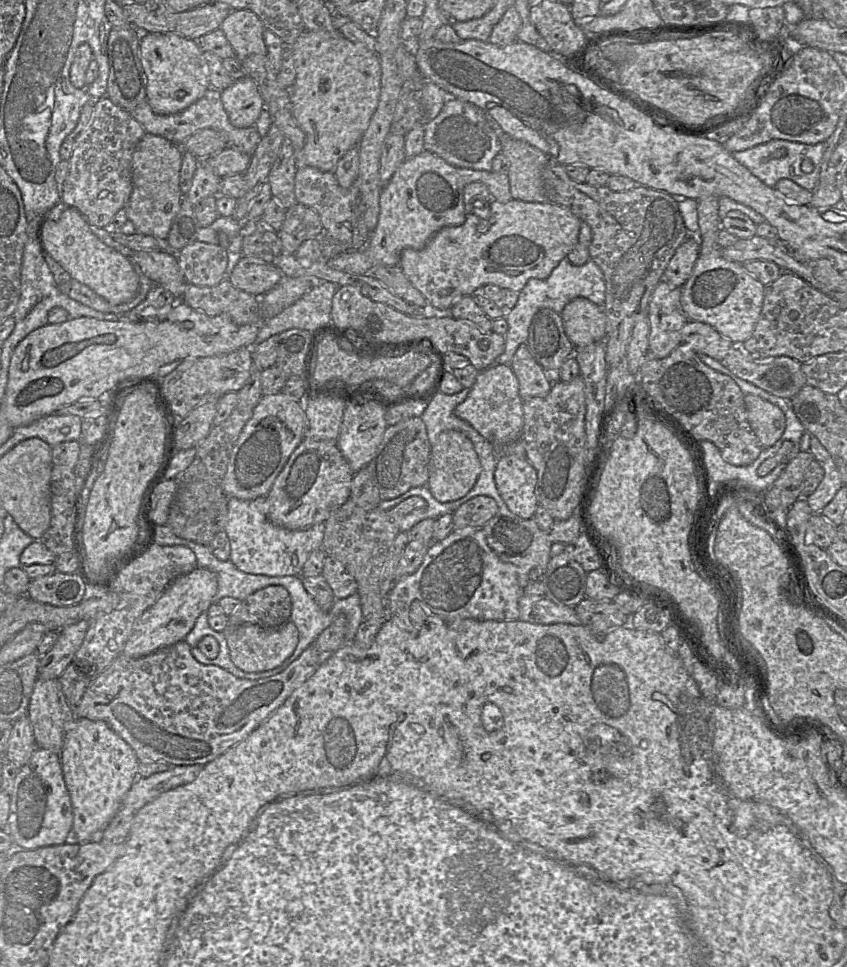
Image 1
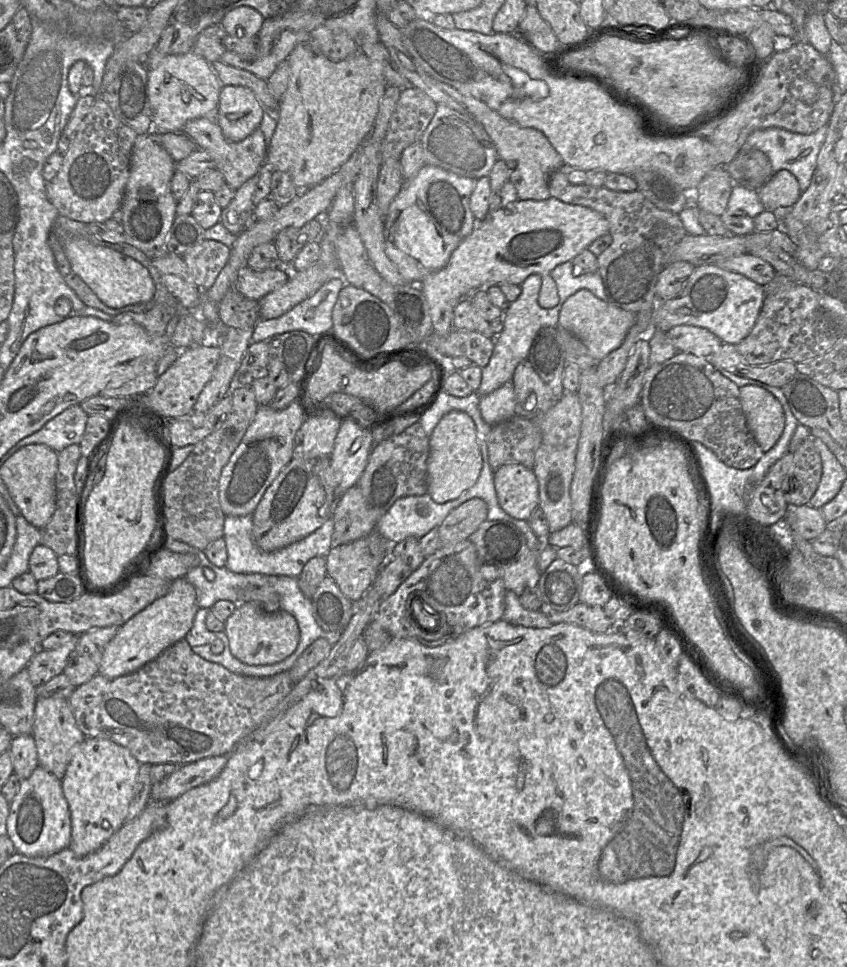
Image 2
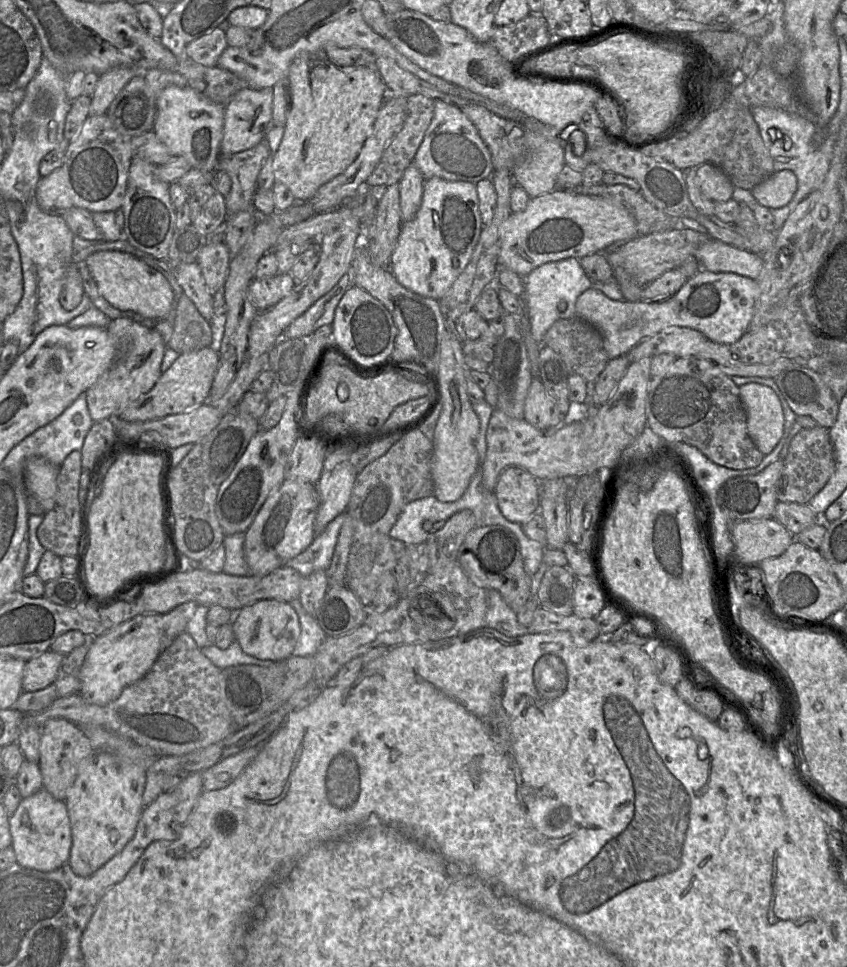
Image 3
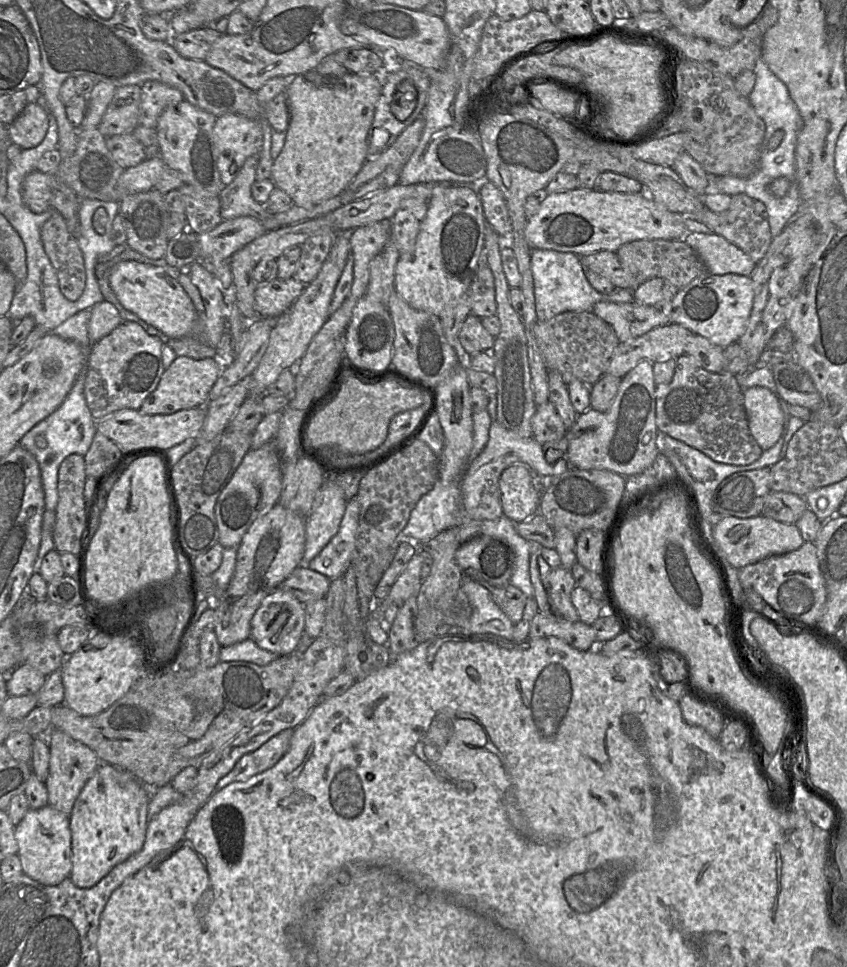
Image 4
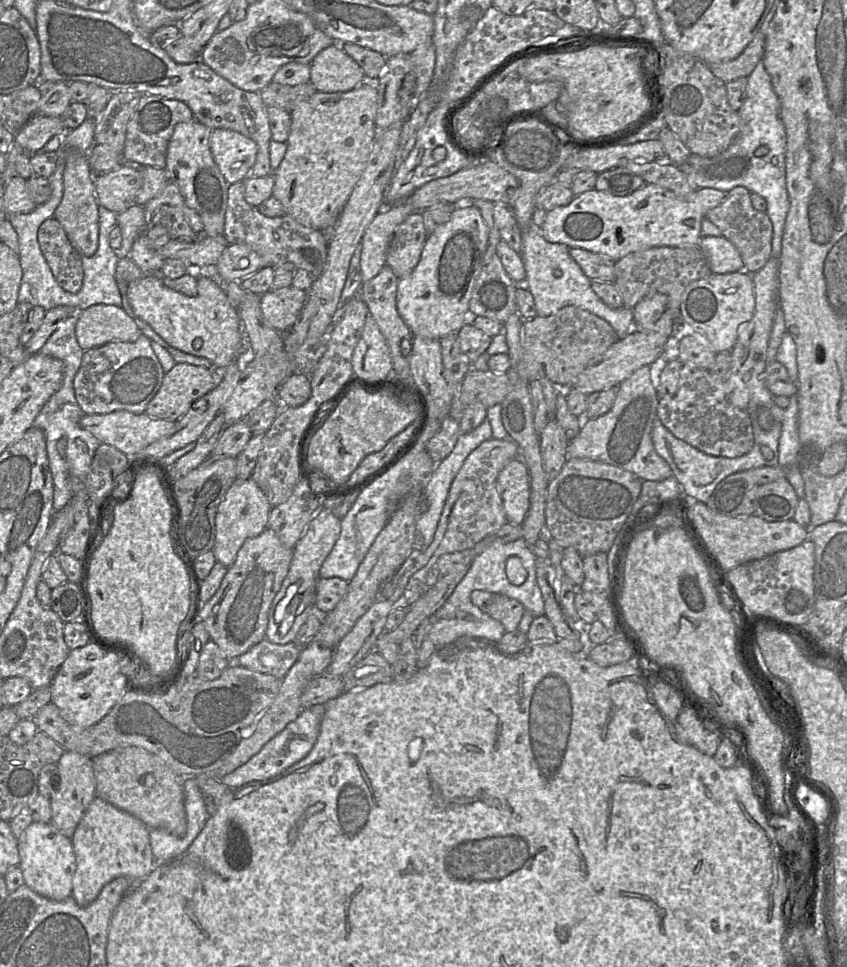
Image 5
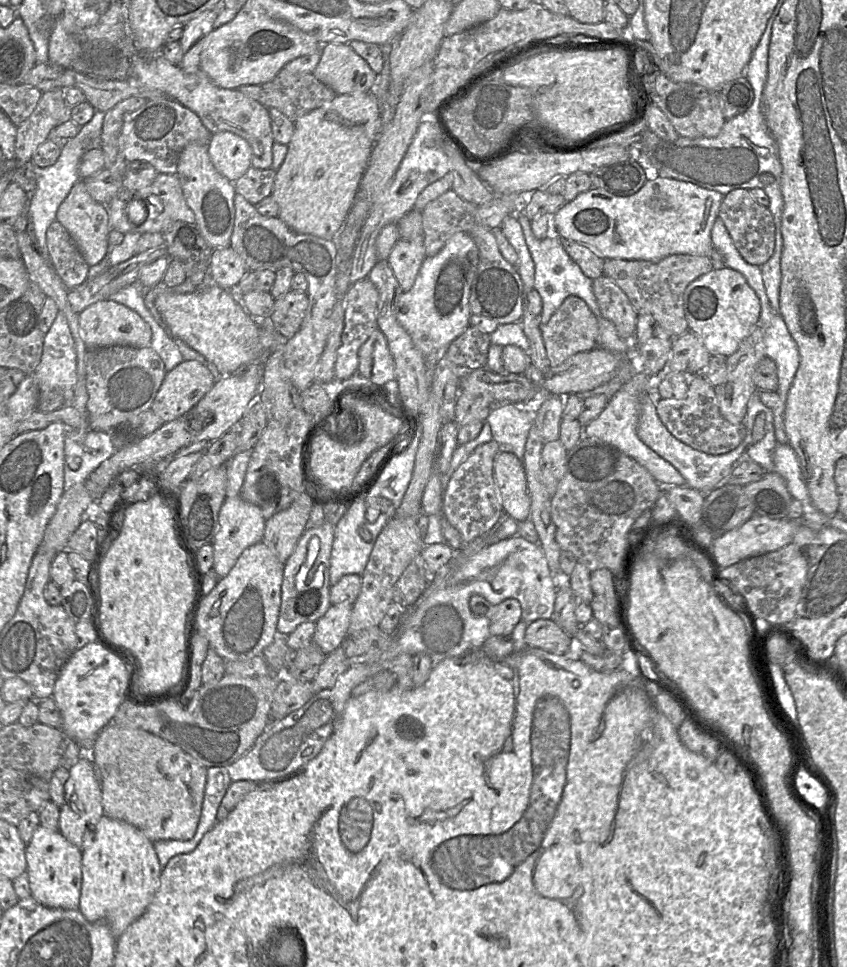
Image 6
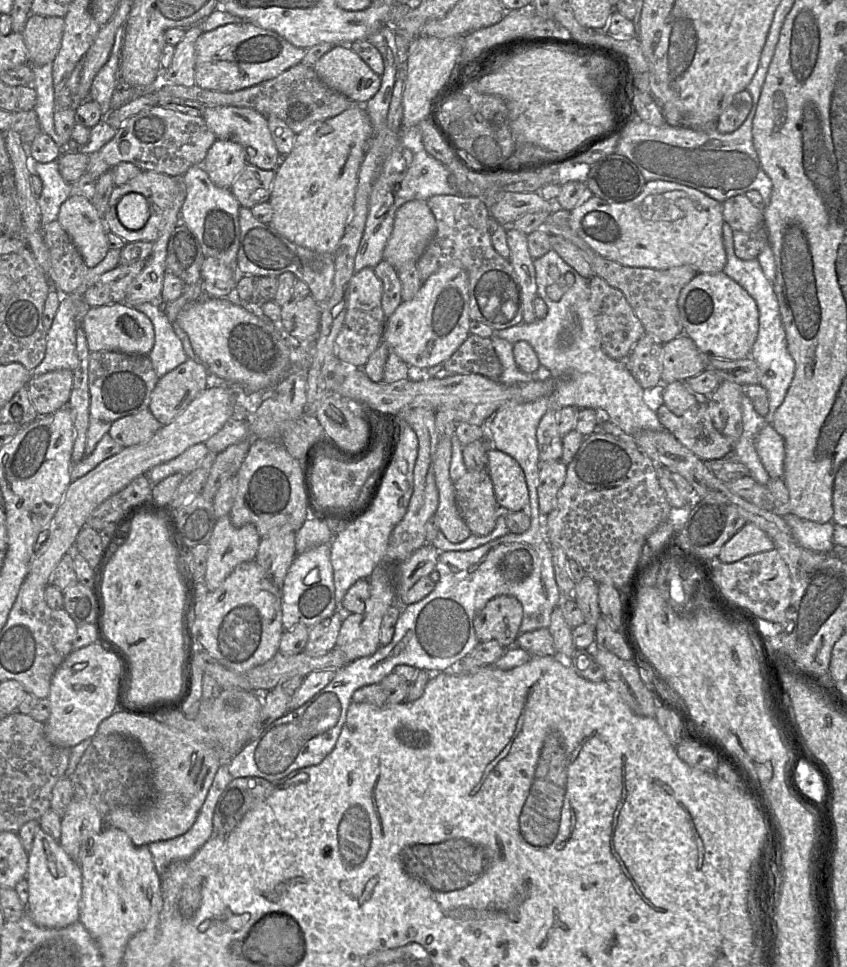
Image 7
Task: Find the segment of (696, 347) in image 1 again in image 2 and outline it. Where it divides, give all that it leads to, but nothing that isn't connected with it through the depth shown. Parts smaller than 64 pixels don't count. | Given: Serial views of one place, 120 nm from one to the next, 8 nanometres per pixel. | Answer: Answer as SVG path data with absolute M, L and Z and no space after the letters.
M677 325L667 331L666 336L678 352L698 357L708 357L722 345L722 341L708 329L692 325Z

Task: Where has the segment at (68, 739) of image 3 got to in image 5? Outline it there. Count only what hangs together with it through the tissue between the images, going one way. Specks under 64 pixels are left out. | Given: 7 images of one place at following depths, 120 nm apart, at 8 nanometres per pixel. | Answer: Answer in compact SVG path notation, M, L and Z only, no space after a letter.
M65 751L56 765L59 783L50 796L51 823L71 840L86 809L96 797L93 758L74 751Z

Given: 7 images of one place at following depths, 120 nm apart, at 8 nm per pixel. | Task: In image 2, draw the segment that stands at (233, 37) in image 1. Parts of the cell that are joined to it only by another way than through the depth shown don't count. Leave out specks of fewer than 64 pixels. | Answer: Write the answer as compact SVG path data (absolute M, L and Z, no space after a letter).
M240 6L227 12L220 22L226 34L234 37L257 36L264 17L256 9Z

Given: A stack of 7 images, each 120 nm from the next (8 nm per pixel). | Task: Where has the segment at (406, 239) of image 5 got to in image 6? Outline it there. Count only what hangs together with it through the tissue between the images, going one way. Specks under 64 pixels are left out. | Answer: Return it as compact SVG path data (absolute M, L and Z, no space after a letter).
M423 235L410 240L400 238L394 245L387 262L403 292L412 288L425 258Z

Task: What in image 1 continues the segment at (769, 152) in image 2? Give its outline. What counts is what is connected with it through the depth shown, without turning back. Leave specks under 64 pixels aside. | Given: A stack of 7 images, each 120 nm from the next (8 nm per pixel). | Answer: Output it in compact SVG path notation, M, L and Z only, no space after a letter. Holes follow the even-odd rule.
M774 139L743 151L736 151L732 153L732 155L735 160L746 167L755 177L769 187L774 187L779 180L786 178L792 180L802 188L812 191L816 188L819 181L824 152L825 143L823 142L811 145L800 142ZM780 148L785 148L786 154L779 159L770 159L771 154ZM805 158L809 158L813 162L814 169L810 173L804 173L801 169L802 160Z

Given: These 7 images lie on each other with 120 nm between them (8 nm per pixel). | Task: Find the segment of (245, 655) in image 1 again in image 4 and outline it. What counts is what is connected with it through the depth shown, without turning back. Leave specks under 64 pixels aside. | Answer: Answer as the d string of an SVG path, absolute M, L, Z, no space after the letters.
M277 588L266 596L251 619L251 635L262 649L278 656L290 655L297 651L305 629L305 609L292 592Z

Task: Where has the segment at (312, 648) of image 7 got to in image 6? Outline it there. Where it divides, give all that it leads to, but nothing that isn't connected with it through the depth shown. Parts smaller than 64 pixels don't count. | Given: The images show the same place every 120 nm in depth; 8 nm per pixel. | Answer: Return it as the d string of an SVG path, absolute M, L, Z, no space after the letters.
M353 604L331 605L316 623L312 642L326 655L334 652L349 635Z

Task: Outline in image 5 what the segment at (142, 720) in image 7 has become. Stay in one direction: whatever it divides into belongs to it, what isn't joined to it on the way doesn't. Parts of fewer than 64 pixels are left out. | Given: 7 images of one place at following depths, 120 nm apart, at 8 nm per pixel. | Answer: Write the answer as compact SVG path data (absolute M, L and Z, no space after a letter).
M123 747L123 748L117 748L112 751L103 753L101 755L98 755L93 758L93 767L94 767L94 774L96 778L96 796L104 799L105 801L109 802L110 804L114 805L115 807L137 817L140 819L149 829L155 829L155 828L161 828L165 829L168 832L177 835L182 836L185 834L187 830L187 819L186 819L186 813L185 813L185 807L184 807L184 781L186 778L195 778L195 777L181 777L177 774L175 774L160 758L157 756L149 753L143 748L139 747Z

